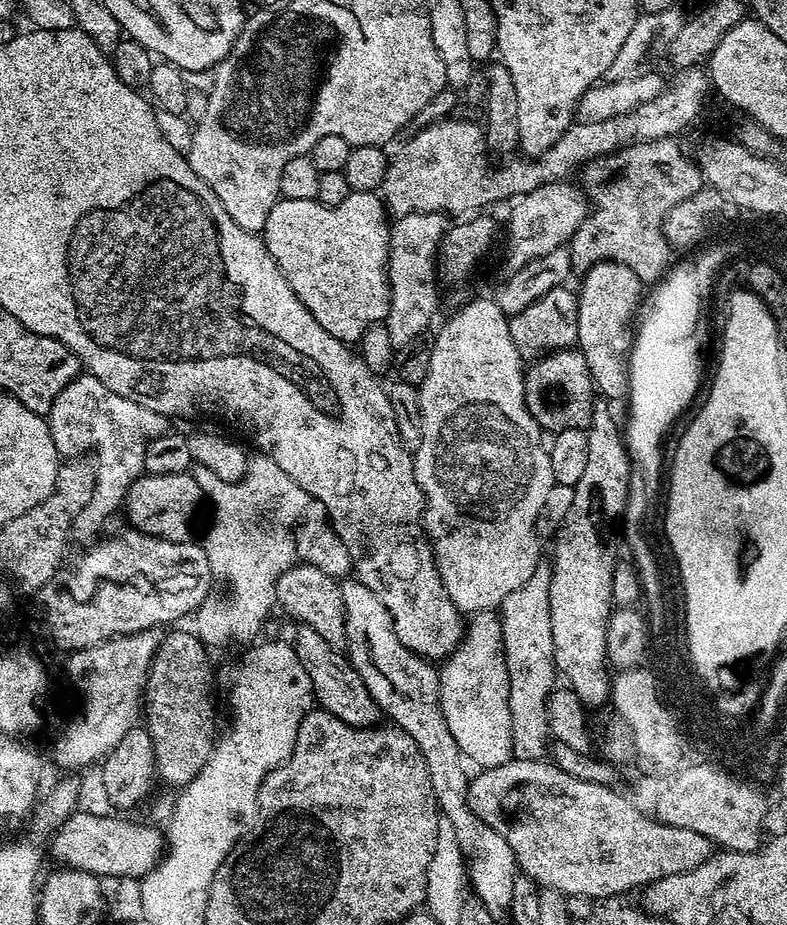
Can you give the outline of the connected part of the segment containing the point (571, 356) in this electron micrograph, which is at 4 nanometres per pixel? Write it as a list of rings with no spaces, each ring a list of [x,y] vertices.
[[[549,352],[533,364],[536,365],[529,367],[524,374],[524,401],[537,426],[548,434],[589,428],[592,425],[592,411],[598,407],[598,393],[583,352]]]

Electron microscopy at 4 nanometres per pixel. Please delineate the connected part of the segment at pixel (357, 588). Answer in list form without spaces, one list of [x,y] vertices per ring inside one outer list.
[[[348,578],[340,584],[340,594],[342,602],[344,603],[344,621],[346,622],[346,638],[344,644],[346,645],[346,655],[352,661],[352,668],[362,678],[362,682],[366,686],[366,690],[374,698],[377,708],[385,717],[389,716],[391,723],[397,728],[401,728],[406,734],[410,734],[410,738],[414,738],[414,742],[418,746],[418,750],[422,750],[422,754],[426,758],[426,770],[430,770],[430,786],[432,788],[468,788],[468,781],[470,779],[470,772],[464,769],[465,761],[462,759],[460,747],[454,742],[454,734],[450,734],[450,726],[446,726],[446,718],[442,714],[442,706],[440,705],[440,673],[429,661],[425,660],[423,656],[419,656],[417,652],[411,650],[403,644],[398,638],[398,634],[394,631],[394,622],[392,615],[386,610],[386,606],[382,606],[382,602],[378,602],[378,598],[374,593],[361,584],[355,578]]]

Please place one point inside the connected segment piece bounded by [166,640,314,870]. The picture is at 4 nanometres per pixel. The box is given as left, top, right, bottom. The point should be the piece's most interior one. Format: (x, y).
(270, 694)

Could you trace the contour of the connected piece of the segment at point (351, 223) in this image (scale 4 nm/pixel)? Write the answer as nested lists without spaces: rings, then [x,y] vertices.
[[[352,192],[338,206],[319,204],[317,200],[279,199],[266,218],[262,239],[286,282],[298,298],[318,318],[322,330],[334,334],[343,344],[352,346],[375,324],[387,321],[392,289],[388,287],[388,238],[390,216],[375,192]]]

